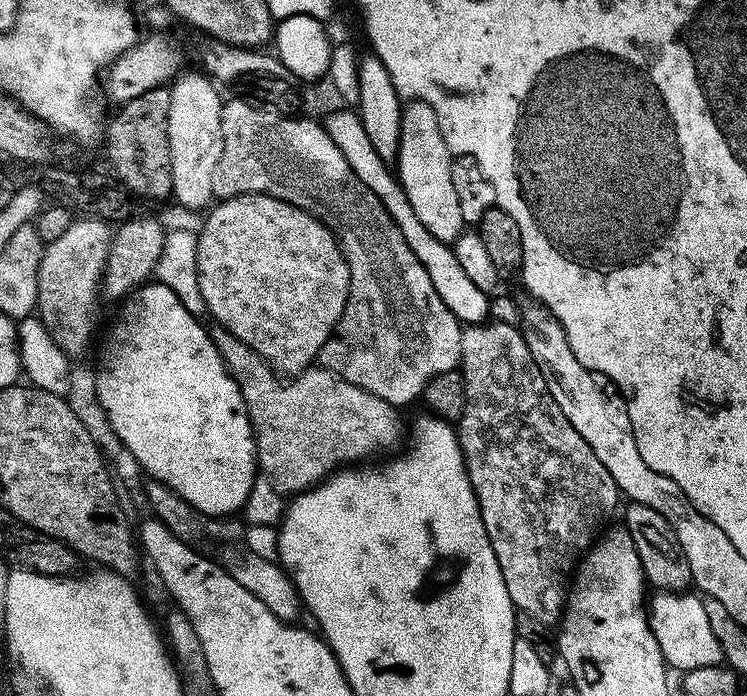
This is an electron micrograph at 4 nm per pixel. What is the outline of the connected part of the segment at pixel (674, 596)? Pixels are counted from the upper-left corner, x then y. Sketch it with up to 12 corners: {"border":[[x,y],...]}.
{"border":[[655,593],[648,625],[669,669],[724,660],[704,600]]}

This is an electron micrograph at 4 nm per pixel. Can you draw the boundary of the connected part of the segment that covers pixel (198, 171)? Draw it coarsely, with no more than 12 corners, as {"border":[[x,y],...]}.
{"border":[[203,71],[170,88],[172,196],[214,200],[221,89]]}

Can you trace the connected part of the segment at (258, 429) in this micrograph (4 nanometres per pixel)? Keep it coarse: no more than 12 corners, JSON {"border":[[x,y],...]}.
{"border":[[213,323],[259,475],[292,498],[399,442],[397,405],[281,378]]}

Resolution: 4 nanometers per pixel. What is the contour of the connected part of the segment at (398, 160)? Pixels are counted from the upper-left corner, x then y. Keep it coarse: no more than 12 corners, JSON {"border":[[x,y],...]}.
{"border":[[426,102],[402,108],[394,171],[443,244],[465,231],[453,154]]}

